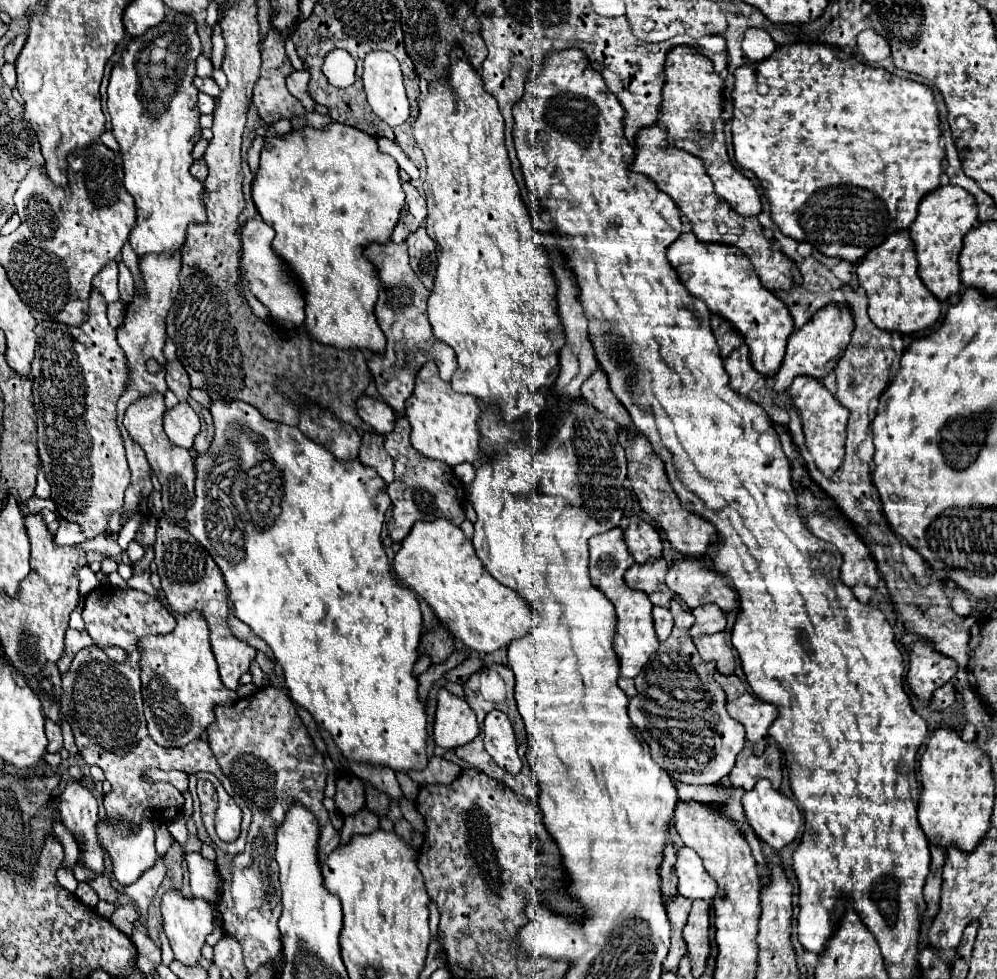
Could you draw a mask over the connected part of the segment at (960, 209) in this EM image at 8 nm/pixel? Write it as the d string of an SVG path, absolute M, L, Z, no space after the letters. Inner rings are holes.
M943 185L927 193L927 197L923 197L919 205L919 215L911 223L909 233L917 251L919 277L939 301L945 301L961 293L963 283L961 283L961 269L959 269L959 253L963 247L963 237L977 225L979 225L977 201L963 187Z

